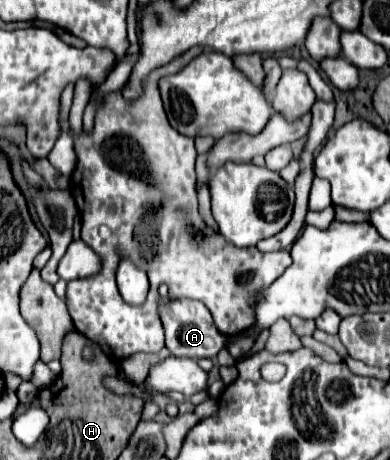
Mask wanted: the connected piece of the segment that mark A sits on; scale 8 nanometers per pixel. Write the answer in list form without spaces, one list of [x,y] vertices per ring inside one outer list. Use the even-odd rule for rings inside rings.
[[[168,298],[166,302],[160,304],[158,312],[166,334],[166,348],[170,350],[172,356],[192,358],[192,360],[216,358],[218,352],[224,348],[226,336],[216,330],[212,316],[202,302],[190,300],[190,298]]]

